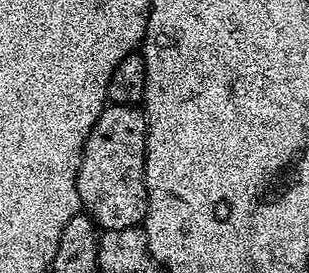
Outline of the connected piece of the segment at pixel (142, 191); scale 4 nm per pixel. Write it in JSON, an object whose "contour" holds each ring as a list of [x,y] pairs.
{"contour":[[[124,103],[108,105],[100,113],[96,125],[92,125],[92,133],[88,133],[86,144],[82,150],[80,169],[76,177],[76,185],[82,202],[81,210],[94,220],[99,228],[128,229],[137,227],[145,220],[148,209],[148,193],[146,192],[146,117],[137,106]]]}

